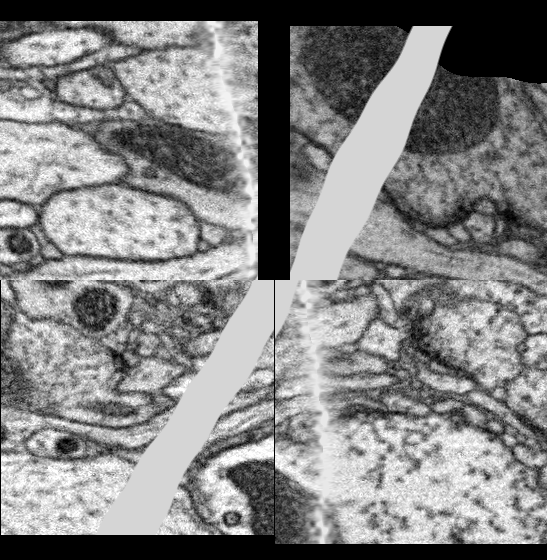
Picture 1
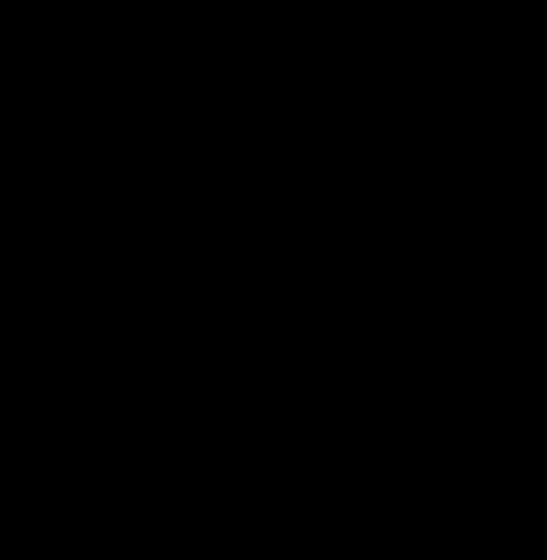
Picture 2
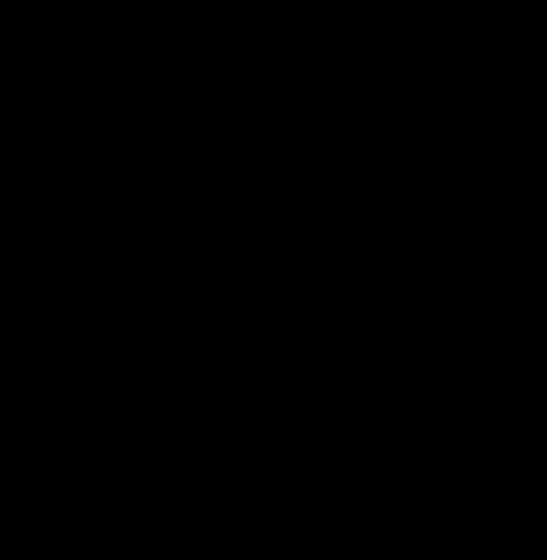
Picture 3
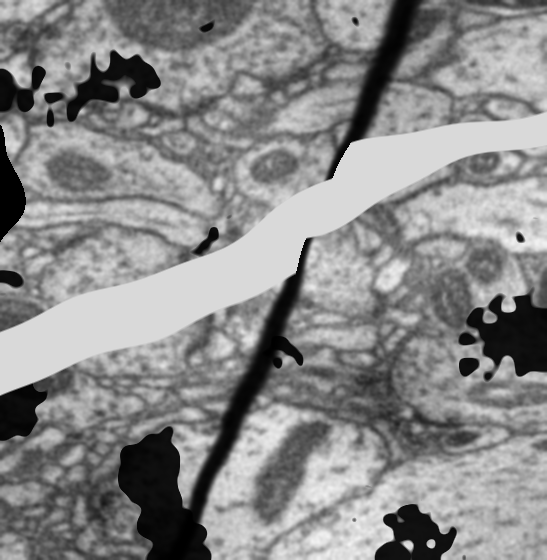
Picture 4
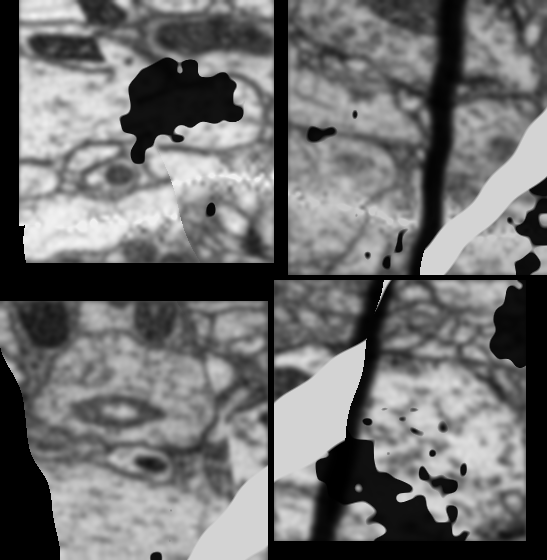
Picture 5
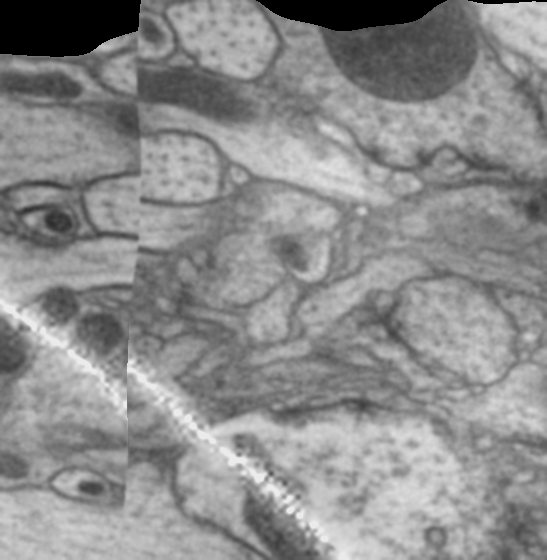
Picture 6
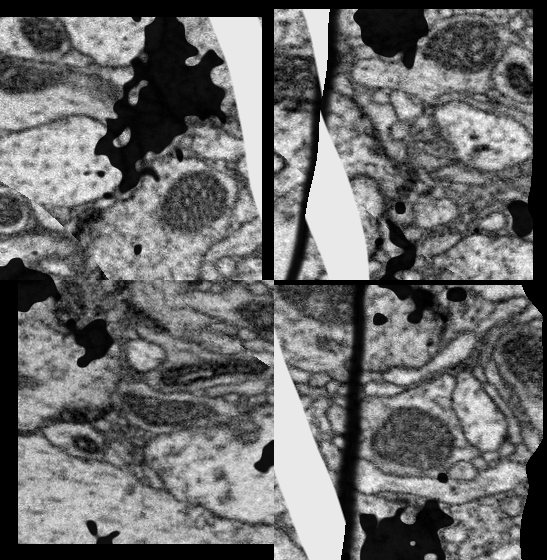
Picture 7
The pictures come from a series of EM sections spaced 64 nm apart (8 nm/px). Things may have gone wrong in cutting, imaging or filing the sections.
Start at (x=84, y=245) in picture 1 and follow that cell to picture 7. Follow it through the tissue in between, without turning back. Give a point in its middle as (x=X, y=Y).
(x=71, y=163)

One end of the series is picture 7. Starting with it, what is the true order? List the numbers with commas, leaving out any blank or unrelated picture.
7, 4, 5, 6, 1

